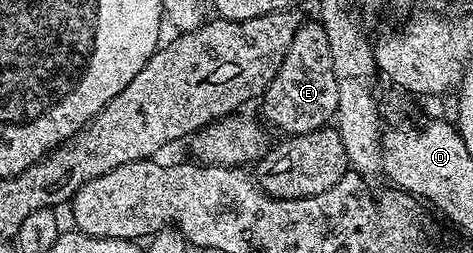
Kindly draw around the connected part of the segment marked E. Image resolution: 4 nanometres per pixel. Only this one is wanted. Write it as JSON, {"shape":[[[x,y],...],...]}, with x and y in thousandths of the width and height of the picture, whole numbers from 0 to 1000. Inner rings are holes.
{"shape":[[[641,87],[626,123],[626,154],[609,186],[609,217],[600,217],[600,249],[592,249],[592,281],[584,281],[584,312],[562,352],[550,391],[554,447],[562,458],[560,490],[590,510],[596,534],[649,526],[662,510],[683,506],[689,478],[715,439],[715,348],[710,344],[710,281],[702,281],[702,186],[693,186],[693,138],[679,87]]]}

